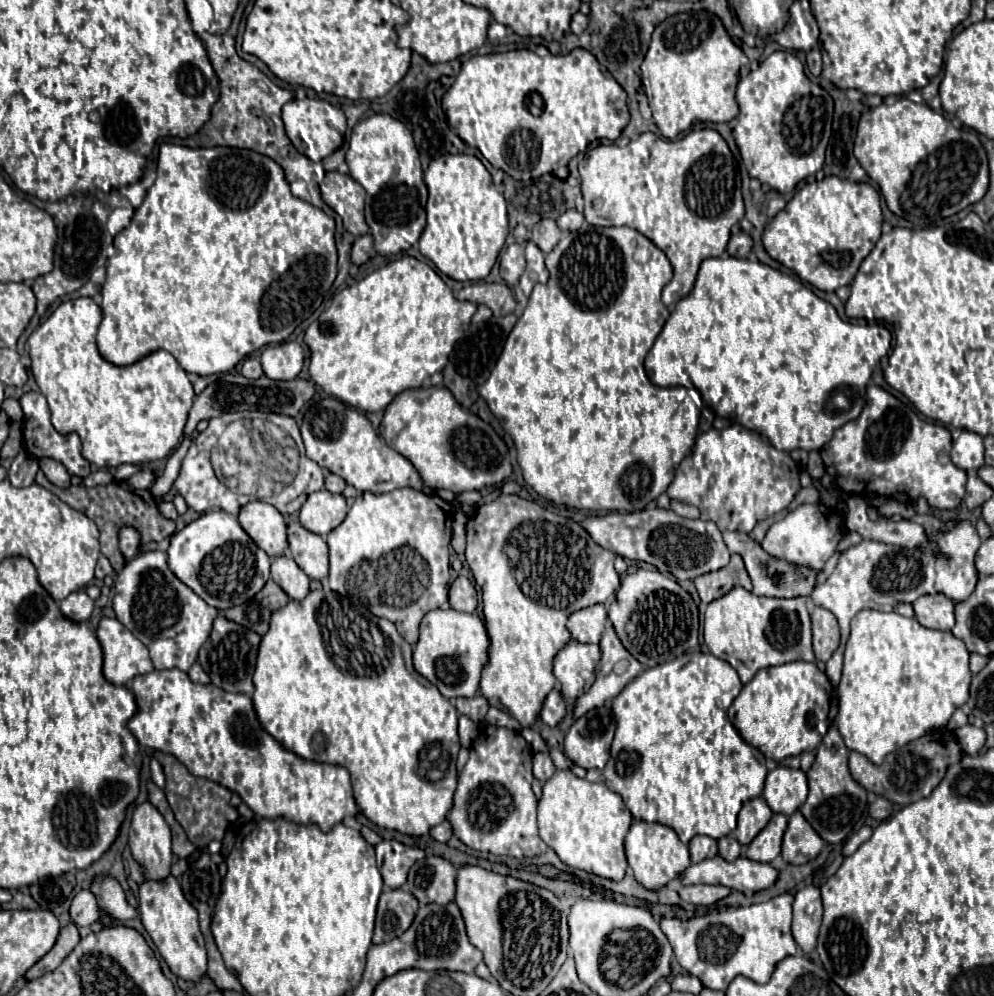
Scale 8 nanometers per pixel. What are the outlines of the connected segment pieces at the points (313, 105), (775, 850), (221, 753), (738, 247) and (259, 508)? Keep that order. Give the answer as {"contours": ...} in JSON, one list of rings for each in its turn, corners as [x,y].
{"contours":[[[[304,98],[304,100],[290,100],[282,108],[282,120],[286,126],[286,134],[294,148],[308,156],[314,162],[330,156],[334,150],[340,148],[344,132],[346,132],[346,116],[338,106],[333,106],[324,99]]],[[[774,814],[768,826],[748,844],[746,858],[756,862],[772,862],[780,854],[786,824],[788,818],[784,814]]],[[[152,670],[132,682],[138,704],[128,728],[140,746],[176,756],[194,776],[210,778],[238,792],[262,818],[318,824],[330,832],[346,816],[356,816],[350,774],[344,766],[308,762],[282,748],[258,726],[246,694],[230,694],[214,684],[196,684],[182,670]]],[[[738,232],[734,236],[730,236],[730,242],[728,242],[728,254],[730,256],[736,256],[736,258],[746,258],[752,250],[752,238],[744,232]]],[[[260,500],[248,502],[240,508],[238,514],[240,526],[246,534],[270,556],[276,558],[286,552],[286,522],[282,514]]]]}

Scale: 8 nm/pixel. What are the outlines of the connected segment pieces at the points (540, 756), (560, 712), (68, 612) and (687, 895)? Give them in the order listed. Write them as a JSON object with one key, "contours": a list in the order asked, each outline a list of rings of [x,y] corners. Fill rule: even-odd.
{"contours":[[[[536,752],[532,756],[532,760],[534,760],[534,776],[540,782],[546,782],[546,778],[550,778],[556,772],[556,766],[554,766],[554,762],[552,762],[548,752]]],[[[558,688],[550,690],[548,696],[544,698],[544,704],[540,708],[540,714],[538,718],[548,724],[548,726],[556,726],[562,722],[562,718],[566,716],[566,704],[562,700],[562,696],[558,694]]],[[[78,590],[78,592],[72,592],[68,598],[64,598],[60,602],[60,610],[66,618],[74,620],[74,622],[86,622],[92,614],[92,608],[94,608],[94,602],[90,600],[90,596],[84,592],[84,590]]],[[[706,884],[684,886],[684,888],[680,890],[682,900],[692,902],[692,904],[702,904],[702,906],[714,904],[714,902],[718,902],[720,898],[728,896],[728,894],[730,894],[730,888],[726,888],[726,886],[706,886]]]]}

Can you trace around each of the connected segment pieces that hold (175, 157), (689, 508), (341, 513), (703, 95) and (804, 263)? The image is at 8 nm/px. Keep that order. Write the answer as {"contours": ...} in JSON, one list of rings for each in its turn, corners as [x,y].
{"contours":[[[[160,144],[156,180],[152,188],[146,192],[144,202],[136,208],[130,226],[124,228],[114,238],[116,254],[108,258],[108,266],[106,266],[108,276],[106,276],[106,282],[102,284],[104,318],[96,336],[100,354],[116,366],[128,366],[148,356],[150,352],[162,348],[162,350],[168,350],[186,372],[192,372],[198,376],[210,376],[210,374],[232,370],[250,352],[260,350],[266,344],[284,342],[294,332],[294,328],[314,312],[316,304],[320,306],[324,298],[322,290],[330,290],[336,278],[334,230],[336,230],[334,218],[324,214],[320,208],[292,196],[290,186],[284,178],[284,170],[264,154],[258,154],[248,148],[228,148],[228,146],[188,148],[178,144]]],[[[670,500],[670,508],[682,516],[682,518],[698,518],[700,516],[700,510],[692,504],[686,504],[686,502],[680,502],[680,500]]],[[[318,490],[300,508],[300,524],[318,536],[328,536],[328,532],[342,524],[346,512],[348,506],[342,494]]],[[[682,12],[668,16],[652,32],[650,48],[641,64],[642,85],[652,86],[652,104],[639,102],[639,111],[643,117],[652,117],[660,128],[664,138],[676,138],[688,130],[694,122],[730,122],[738,116],[736,104],[736,84],[742,66],[748,64],[748,58],[728,36],[722,20],[712,12]]],[[[828,176],[816,184],[806,184],[764,228],[762,244],[770,258],[784,264],[800,280],[824,292],[848,286],[862,260],[880,238],[882,210],[880,194],[868,182],[850,182]]]]}

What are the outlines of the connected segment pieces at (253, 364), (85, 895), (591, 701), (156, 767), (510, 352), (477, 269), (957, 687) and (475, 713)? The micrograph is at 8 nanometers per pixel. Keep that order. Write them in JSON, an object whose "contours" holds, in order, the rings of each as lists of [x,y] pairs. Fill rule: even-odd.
{"contours":[[[[250,356],[250,358],[246,358],[244,364],[242,364],[242,374],[244,374],[246,378],[260,378],[264,372],[262,372],[260,362]]],[[[80,890],[70,904],[70,918],[76,926],[90,926],[102,918],[102,912],[98,910],[98,902],[90,890]]],[[[610,622],[606,624],[606,630],[602,634],[600,650],[602,650],[602,658],[598,664],[596,682],[590,686],[588,692],[578,696],[578,700],[574,702],[574,710],[572,710],[574,720],[586,714],[586,710],[598,708],[606,700],[612,700],[614,696],[618,696],[620,690],[630,680],[634,680],[642,670],[640,662],[622,646]]],[[[156,758],[150,760],[150,774],[152,774],[152,780],[158,788],[164,788],[164,772],[162,772],[162,766]]],[[[584,224],[580,230],[566,232],[562,240],[554,246],[554,250],[546,254],[546,268],[550,270],[548,282],[534,286],[528,298],[528,306],[524,308],[522,316],[514,324],[512,332],[508,334],[504,350],[490,378],[478,386],[478,392],[488,402],[488,408],[492,410],[492,414],[502,422],[504,430],[512,436],[518,450],[518,464],[522,468],[524,480],[540,496],[556,504],[566,504],[570,508],[580,508],[580,510],[598,510],[598,512],[644,510],[652,500],[656,500],[666,490],[666,486],[674,480],[674,470],[678,468],[678,462],[682,462],[682,458],[690,454],[694,446],[694,438],[698,434],[701,415],[701,410],[694,401],[703,401],[696,388],[688,389],[684,386],[660,388],[660,386],[654,386],[644,372],[644,356],[648,354],[650,346],[654,344],[654,338],[660,334],[668,318],[668,310],[660,300],[660,292],[672,278],[672,264],[656,244],[652,244],[646,236],[642,236],[634,228],[596,228],[596,226]],[[638,246],[650,246],[650,258],[646,262],[636,260],[634,254]]],[[[444,154],[436,160],[430,162],[424,182],[428,186],[428,204],[426,204],[426,214],[428,214],[428,224],[420,236],[420,252],[436,264],[436,268],[460,282],[474,282],[474,280],[484,280],[504,242],[508,236],[508,213],[507,202],[502,193],[500,193],[492,184],[492,176],[486,170],[486,166],[470,154]]],[[[860,610],[852,618],[852,632],[844,648],[844,668],[838,684],[838,714],[833,721],[846,748],[864,754],[872,764],[882,764],[886,754],[918,740],[926,732],[946,728],[954,710],[968,702],[972,678],[968,656],[966,644],[952,632],[924,628],[916,618],[906,618],[898,612]]],[[[478,694],[474,698],[458,698],[454,702],[454,706],[456,706],[456,710],[460,714],[468,716],[474,722],[482,722],[486,712],[488,712],[488,702],[486,702],[486,698],[482,694]]]]}

